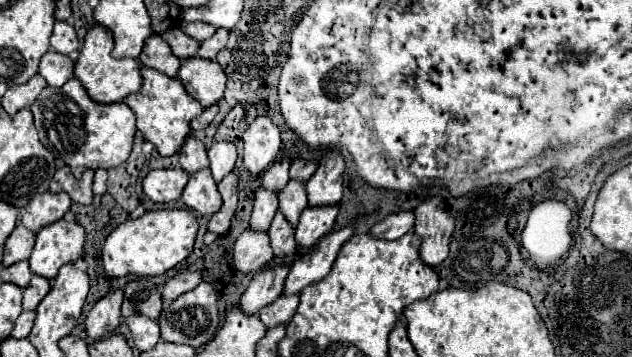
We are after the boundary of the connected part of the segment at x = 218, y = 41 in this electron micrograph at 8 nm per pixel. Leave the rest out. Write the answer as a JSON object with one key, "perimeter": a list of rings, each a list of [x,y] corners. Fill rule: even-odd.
{"perimeter":[[[218,28],[218,30],[216,30],[216,34],[214,34],[212,38],[204,40],[204,42],[200,44],[198,56],[208,58],[208,60],[214,60],[214,58],[216,58],[216,54],[226,46],[226,42],[228,42],[228,30]]]}

